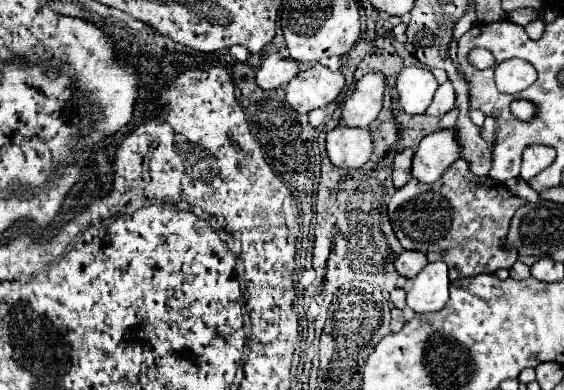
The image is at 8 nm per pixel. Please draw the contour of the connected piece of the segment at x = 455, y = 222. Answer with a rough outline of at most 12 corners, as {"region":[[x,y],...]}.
{"region":[[457,160],[389,202],[405,250],[449,278],[517,262],[505,250],[525,200]]}

